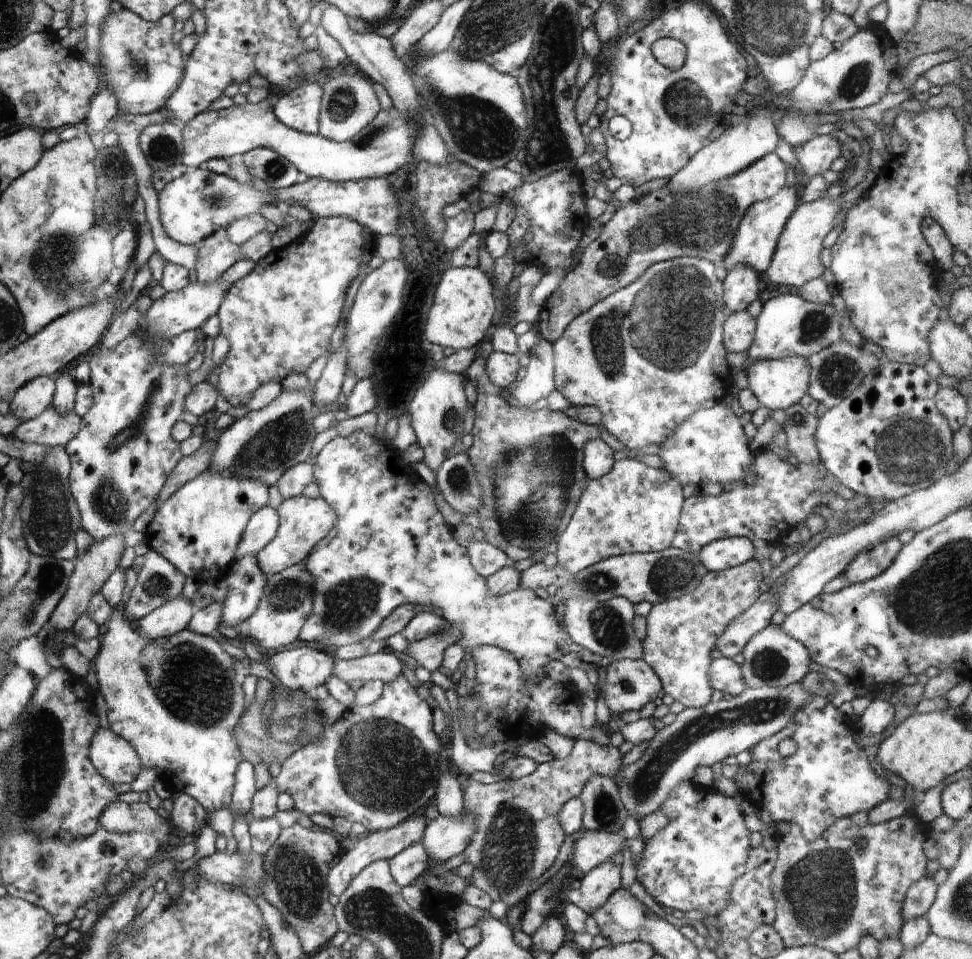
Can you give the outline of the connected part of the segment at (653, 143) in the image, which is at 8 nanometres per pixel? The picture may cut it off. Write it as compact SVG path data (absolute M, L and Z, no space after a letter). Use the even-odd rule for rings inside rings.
M686 2L678 8L664 10L653 18L652 24L618 42L617 51L608 62L611 76L611 90L607 96L607 110L600 117L600 130L606 143L604 155L610 161L614 177L620 177L629 184L638 186L656 178L670 180L682 170L690 158L702 147L702 141L710 137L717 124L728 123L732 118L723 114L728 105L736 104L734 98L742 90L742 83L749 76L746 58L738 51L738 46L728 36L720 16L708 4ZM668 37L682 41L687 46L687 59L678 70L670 70L652 52L652 45L661 38ZM615 115L626 116L632 124L632 133L624 141L619 141L608 130L608 122Z

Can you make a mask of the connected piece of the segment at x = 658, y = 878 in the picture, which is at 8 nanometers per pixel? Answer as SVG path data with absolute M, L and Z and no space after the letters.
M681 782L663 801L659 810L668 818L668 824L645 844L640 862L634 863L636 881L646 889L667 911L700 910L706 917L716 917L729 905L729 894L735 880L746 870L750 831L744 823L744 816L737 808L734 797L714 793L710 788L690 786L692 782Z

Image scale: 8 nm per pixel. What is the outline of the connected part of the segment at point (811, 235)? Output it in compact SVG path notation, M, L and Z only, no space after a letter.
M868 172L865 179L852 187L837 199L822 197L809 203L801 203L794 209L780 233L774 256L766 272L762 274L762 287L768 284L784 284L802 288L809 280L820 278L824 267L820 264L820 252L823 249L822 240L830 230L834 229L834 218L846 202L853 202L862 197L865 192L873 188L878 177L873 172Z

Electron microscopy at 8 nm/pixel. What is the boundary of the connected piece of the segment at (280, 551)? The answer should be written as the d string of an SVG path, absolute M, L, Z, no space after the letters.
M298 495L283 500L277 508L279 527L276 536L255 554L259 567L271 577L296 563L303 564L310 550L337 524L336 511L322 498L306 498Z

